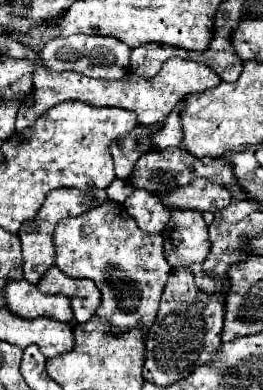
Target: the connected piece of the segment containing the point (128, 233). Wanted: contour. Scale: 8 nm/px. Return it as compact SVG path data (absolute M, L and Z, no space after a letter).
M107 200L87 214L61 220L53 232L53 246L55 264L63 274L71 278L89 278L99 288L103 302L95 312L97 318L105 318L111 322L111 328L119 332L131 330L141 322L147 334L157 316L159 300L171 272L163 256L161 234L139 230L135 220L123 210L123 204Z

